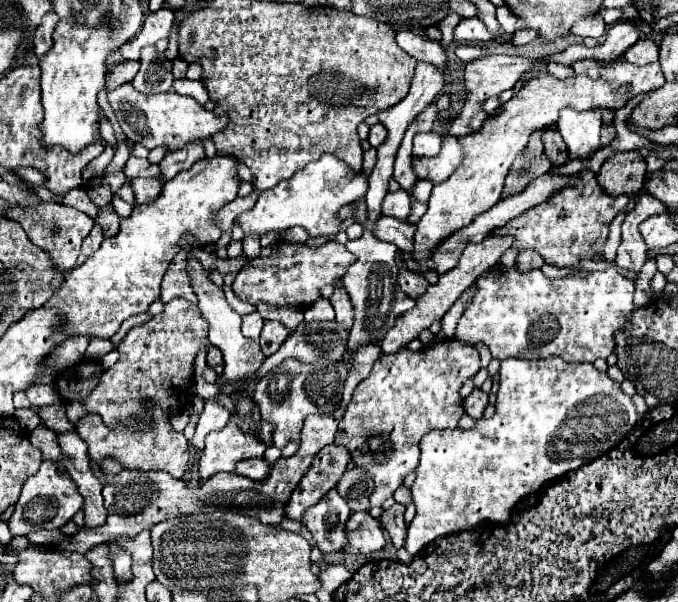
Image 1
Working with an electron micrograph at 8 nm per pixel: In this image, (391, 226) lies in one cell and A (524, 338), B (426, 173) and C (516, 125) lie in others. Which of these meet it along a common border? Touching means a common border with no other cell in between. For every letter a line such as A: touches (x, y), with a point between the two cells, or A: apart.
A: apart
B: apart
C: touches (413, 239)

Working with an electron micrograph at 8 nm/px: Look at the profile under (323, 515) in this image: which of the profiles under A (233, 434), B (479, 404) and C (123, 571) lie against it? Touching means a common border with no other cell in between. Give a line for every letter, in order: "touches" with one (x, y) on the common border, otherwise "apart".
A: apart
B: apart
C: apart

